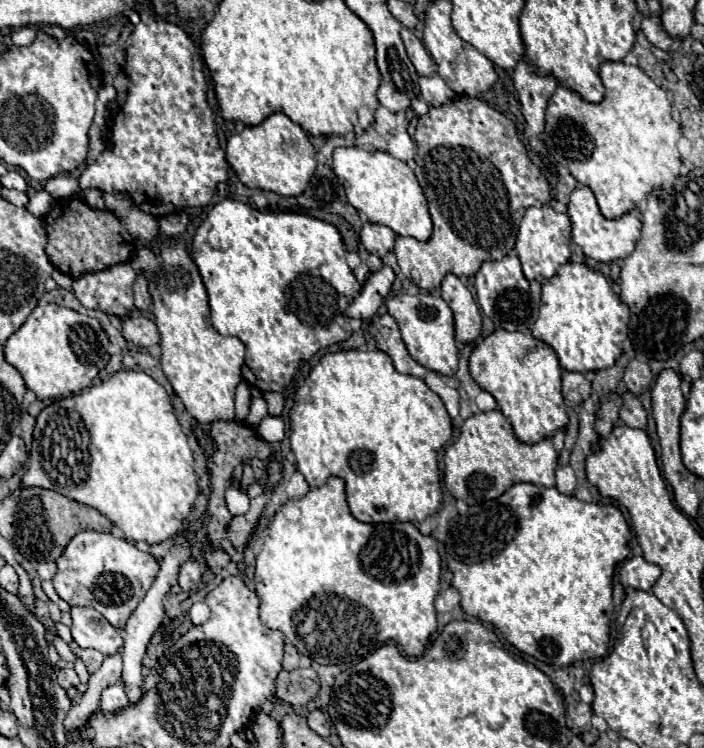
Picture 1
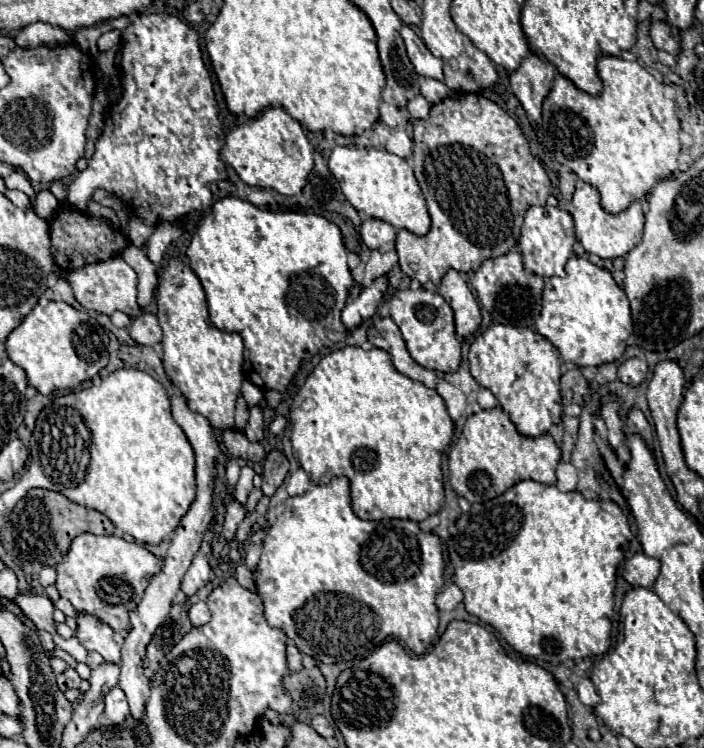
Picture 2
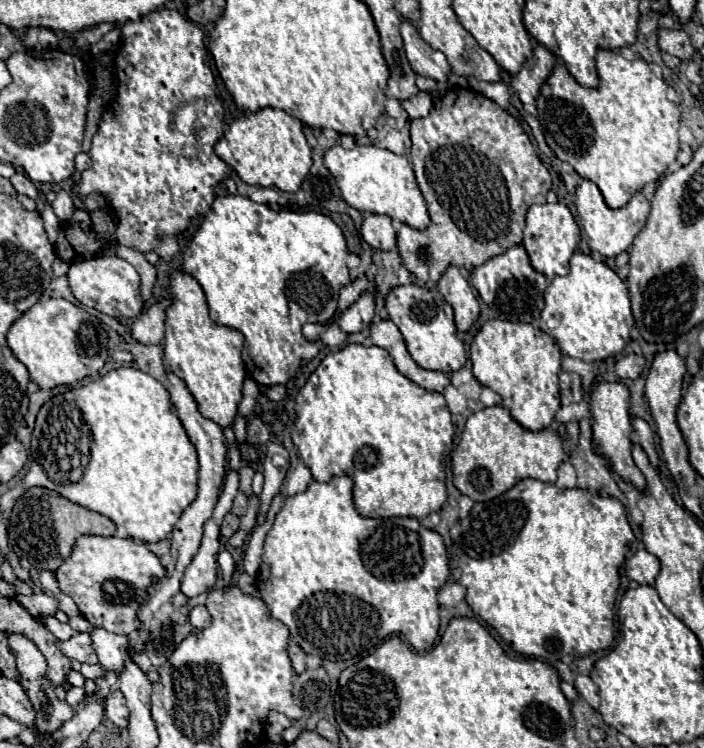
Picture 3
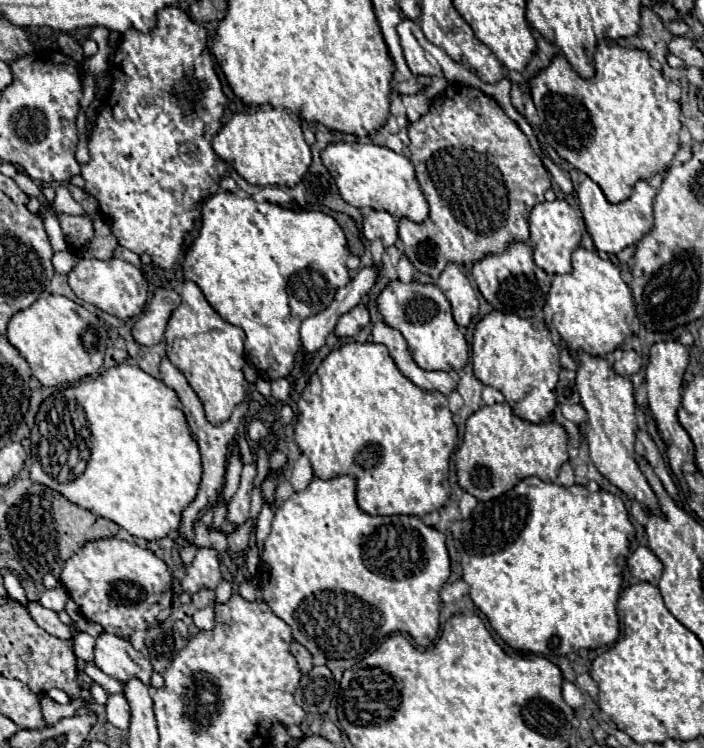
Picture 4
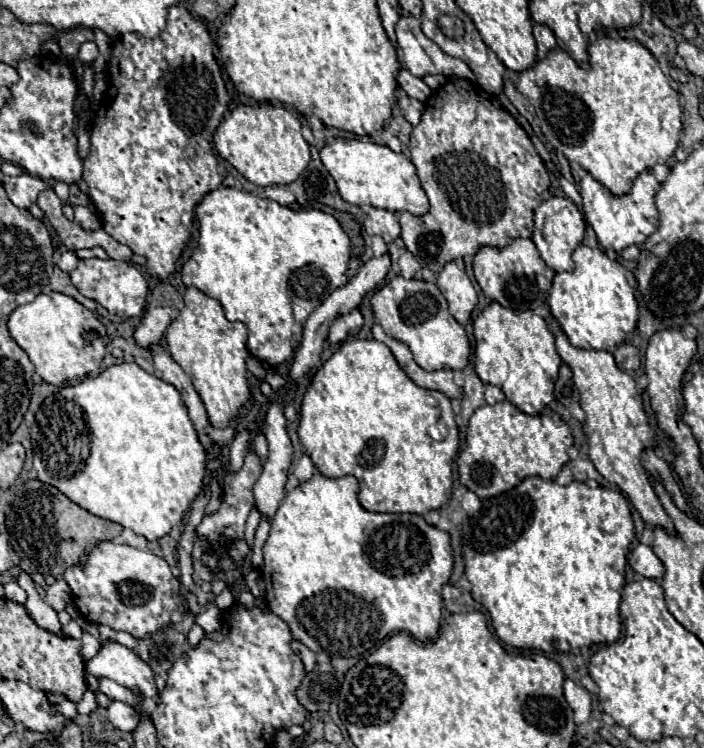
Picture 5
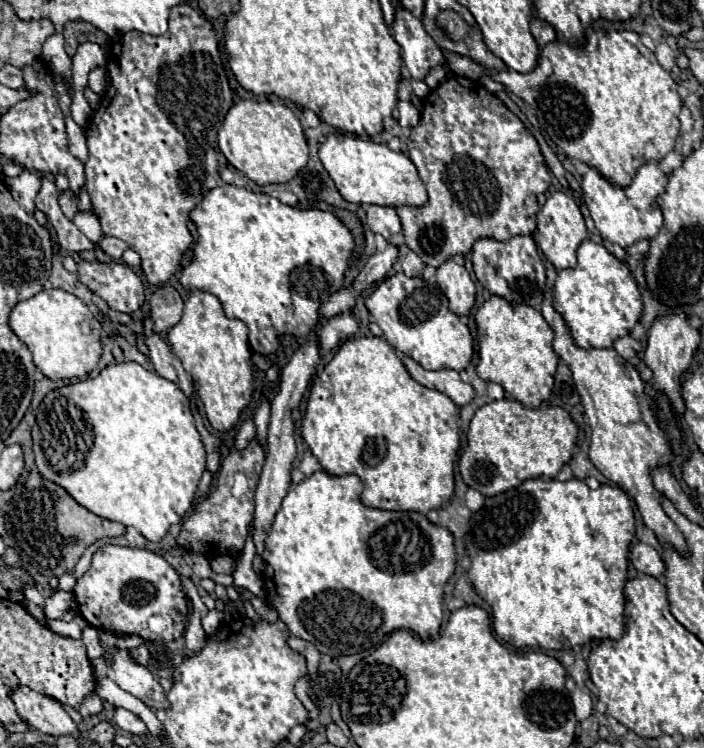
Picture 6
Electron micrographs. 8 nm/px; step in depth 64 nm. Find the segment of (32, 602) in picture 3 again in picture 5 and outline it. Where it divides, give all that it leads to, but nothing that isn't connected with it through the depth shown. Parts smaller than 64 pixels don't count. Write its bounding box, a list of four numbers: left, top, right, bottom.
[44,578,71,612]

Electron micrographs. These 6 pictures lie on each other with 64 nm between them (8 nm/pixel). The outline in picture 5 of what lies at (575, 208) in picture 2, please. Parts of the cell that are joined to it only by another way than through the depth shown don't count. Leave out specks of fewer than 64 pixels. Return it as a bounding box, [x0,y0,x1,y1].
[580,172,660,252]

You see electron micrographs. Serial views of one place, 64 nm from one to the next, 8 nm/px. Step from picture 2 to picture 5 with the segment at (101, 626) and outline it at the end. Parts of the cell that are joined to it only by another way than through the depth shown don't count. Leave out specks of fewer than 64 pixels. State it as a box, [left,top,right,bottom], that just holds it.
[86,640,158,700]

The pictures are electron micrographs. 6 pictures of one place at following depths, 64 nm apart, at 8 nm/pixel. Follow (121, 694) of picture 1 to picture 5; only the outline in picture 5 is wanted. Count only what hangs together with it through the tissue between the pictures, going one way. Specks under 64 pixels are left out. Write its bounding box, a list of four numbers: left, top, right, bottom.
[108,700,138,732]

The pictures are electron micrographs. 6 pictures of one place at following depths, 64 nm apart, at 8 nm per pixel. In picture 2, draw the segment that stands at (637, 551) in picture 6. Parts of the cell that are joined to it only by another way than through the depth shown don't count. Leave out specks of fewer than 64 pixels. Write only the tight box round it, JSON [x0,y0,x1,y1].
[622,552,660,588]

